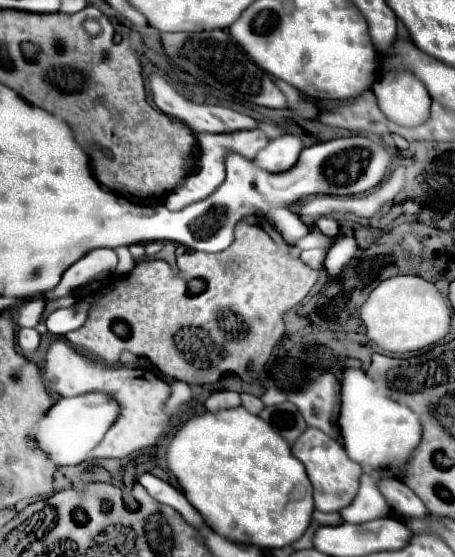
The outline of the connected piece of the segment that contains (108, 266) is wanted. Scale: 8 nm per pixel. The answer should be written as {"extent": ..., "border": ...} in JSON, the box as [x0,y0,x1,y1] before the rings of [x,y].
{"extent":[55,248,117,298],"border":[[[99,248],[87,252],[71,268],[65,270],[61,282],[55,288],[55,298],[69,296],[75,288],[112,274],[117,266],[117,254],[109,248]]]}

